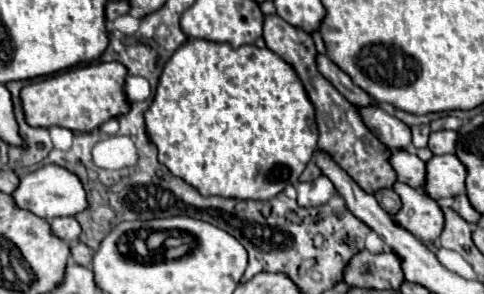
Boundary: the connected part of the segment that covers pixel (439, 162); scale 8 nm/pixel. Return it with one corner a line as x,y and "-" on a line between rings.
442,154
432,156
426,162
426,182
422,186
422,192
430,198
454,198
458,194
464,194
464,180
466,180
466,168
454,154

